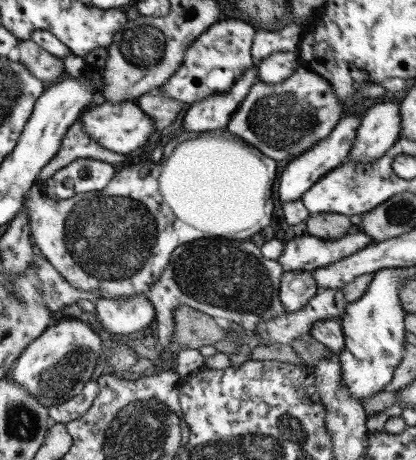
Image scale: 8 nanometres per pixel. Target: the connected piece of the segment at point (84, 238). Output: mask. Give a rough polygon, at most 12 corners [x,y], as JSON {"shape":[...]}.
{"shape":[[177,144],[100,191],[21,209],[66,284],[146,295],[172,250],[256,240],[278,164]]}

